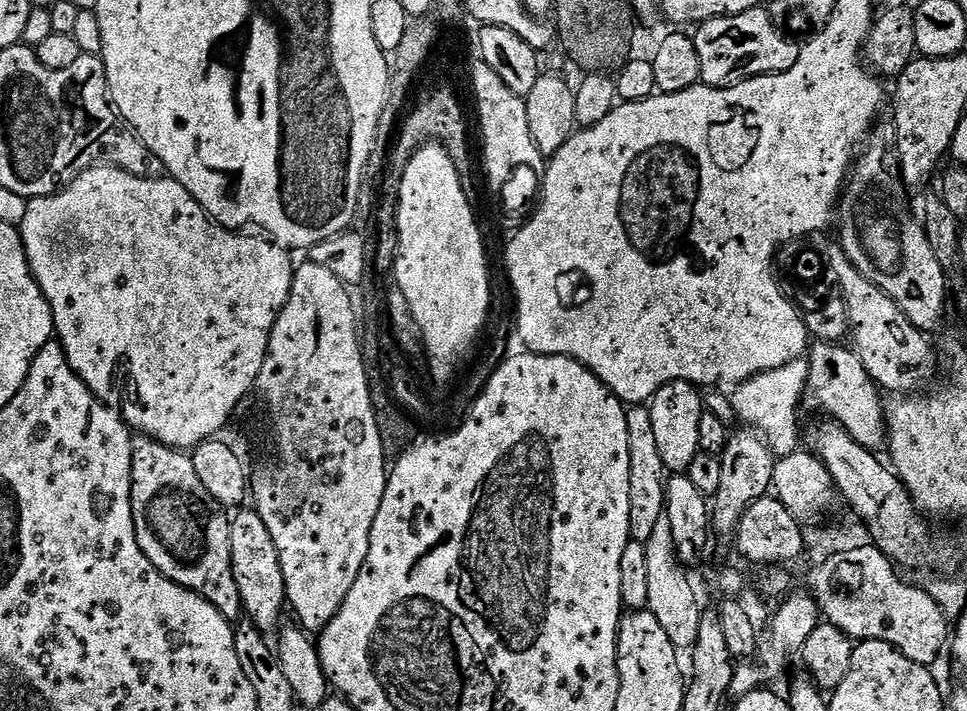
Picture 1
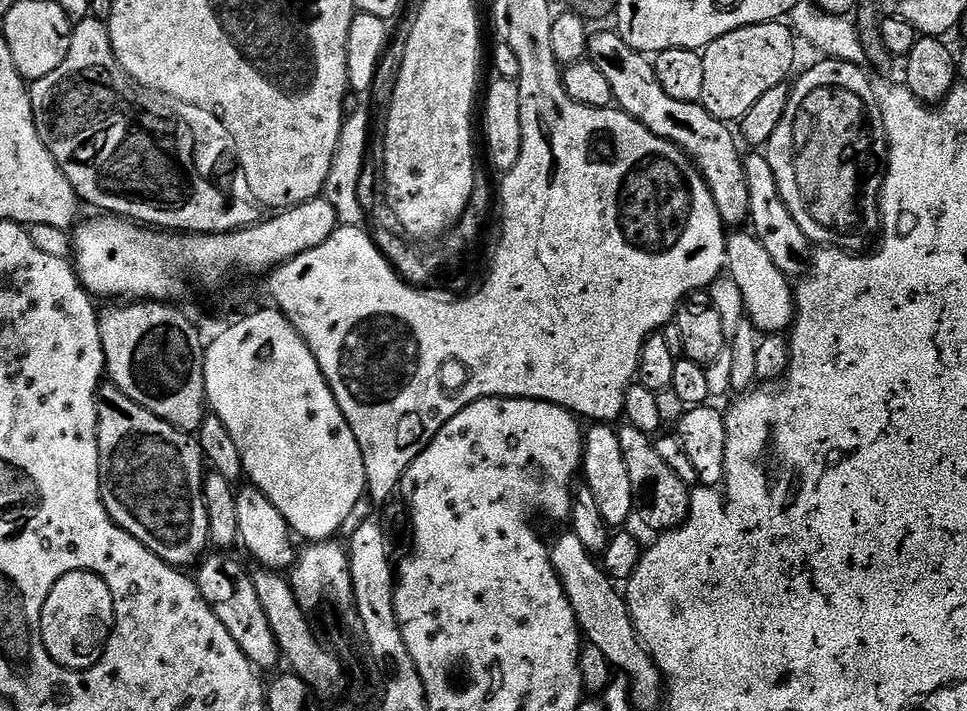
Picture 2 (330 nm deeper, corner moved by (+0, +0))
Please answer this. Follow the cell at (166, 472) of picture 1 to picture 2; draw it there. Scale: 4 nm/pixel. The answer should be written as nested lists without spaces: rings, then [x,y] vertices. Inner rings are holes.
[[[115,386],[101,387],[96,397],[96,409],[98,410],[98,450],[100,451],[100,499],[104,501],[106,510],[110,514],[110,518],[122,530],[126,530],[126,534],[130,534],[134,538],[138,538],[138,542],[142,542],[142,546],[146,546],[146,550],[153,552],[158,558],[165,560],[167,564],[173,568],[181,570],[187,569],[187,564],[195,565],[209,551],[209,531],[208,531],[208,514],[207,502],[204,500],[204,480],[206,475],[206,459],[199,443],[189,433],[180,431],[173,424],[167,424],[162,418],[158,418],[154,414],[150,414],[150,410],[146,410],[142,406],[138,406],[138,402],[134,402],[126,394],[122,394]]]

